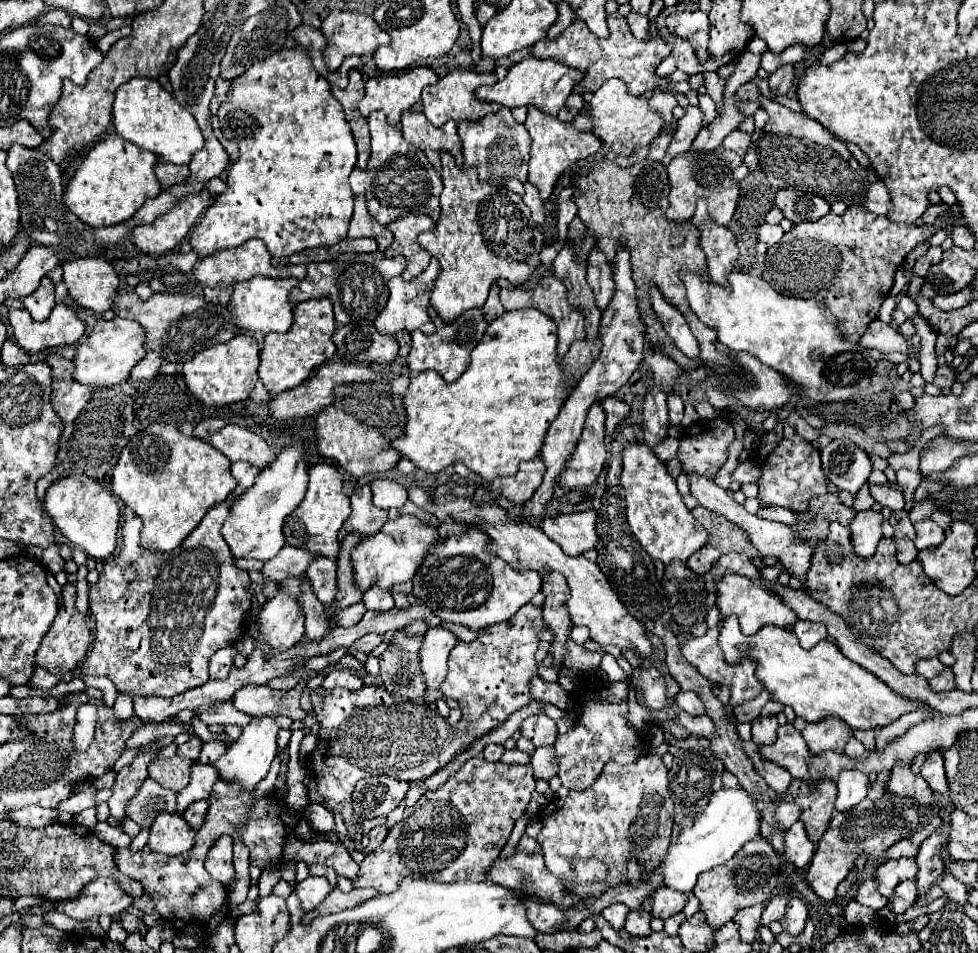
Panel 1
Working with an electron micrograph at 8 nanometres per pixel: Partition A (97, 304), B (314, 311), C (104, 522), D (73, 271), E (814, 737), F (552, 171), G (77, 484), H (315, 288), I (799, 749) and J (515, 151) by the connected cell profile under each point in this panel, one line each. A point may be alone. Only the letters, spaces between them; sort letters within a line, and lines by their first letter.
A D
B
C G
E
F
H
I
J

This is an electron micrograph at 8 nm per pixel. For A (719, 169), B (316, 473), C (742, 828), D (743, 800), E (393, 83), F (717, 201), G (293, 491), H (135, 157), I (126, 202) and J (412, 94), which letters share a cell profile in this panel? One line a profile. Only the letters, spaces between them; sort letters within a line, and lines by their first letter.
A F
B
C D
E J
G
H I

